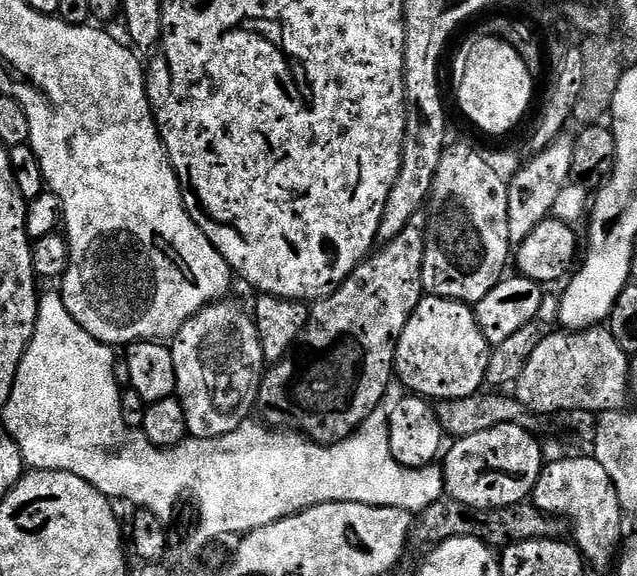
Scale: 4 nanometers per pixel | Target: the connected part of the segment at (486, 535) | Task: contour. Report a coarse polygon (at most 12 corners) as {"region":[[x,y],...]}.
{"region":[[444,496],[418,511],[417,549],[469,536],[492,548],[563,540],[530,501],[482,510]]}

